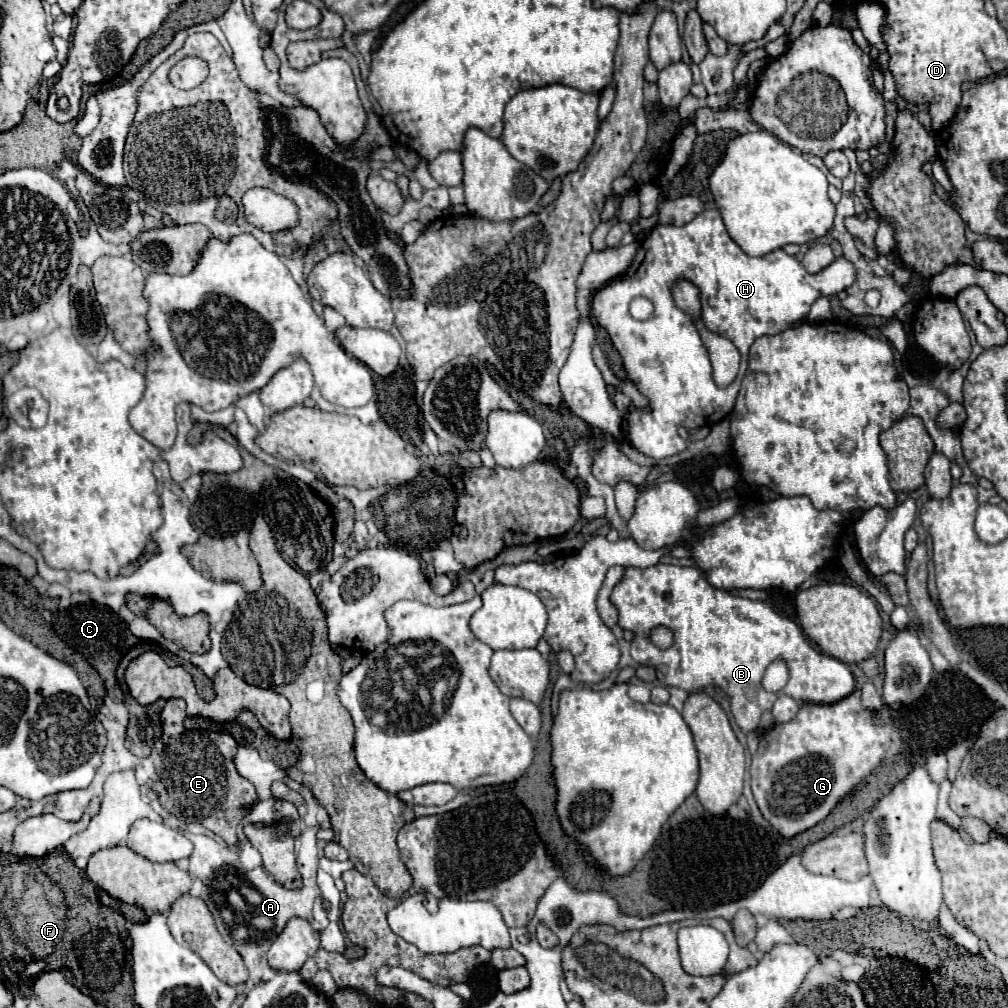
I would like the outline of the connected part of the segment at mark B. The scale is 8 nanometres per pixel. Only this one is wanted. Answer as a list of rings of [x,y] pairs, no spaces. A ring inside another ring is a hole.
[[[656,564],[650,568],[626,568],[624,578],[616,584],[610,602],[618,610],[618,624],[624,630],[636,632],[636,638],[630,646],[630,656],[646,666],[654,666],[658,680],[666,686],[676,686],[686,692],[696,690],[696,686],[720,686],[730,696],[730,712],[744,734],[758,728],[762,712],[770,710],[778,694],[766,692],[762,688],[762,676],[770,662],[784,660],[788,666],[788,684],[782,688],[782,694],[792,696],[800,702],[812,704],[832,704],[854,692],[854,676],[848,664],[820,652],[802,628],[780,614],[776,614],[768,604],[760,600],[751,600],[728,594],[714,588],[694,566],[674,566],[674,564]],[[654,626],[666,626],[674,632],[674,644],[668,650],[660,650],[648,642],[648,634]]]

